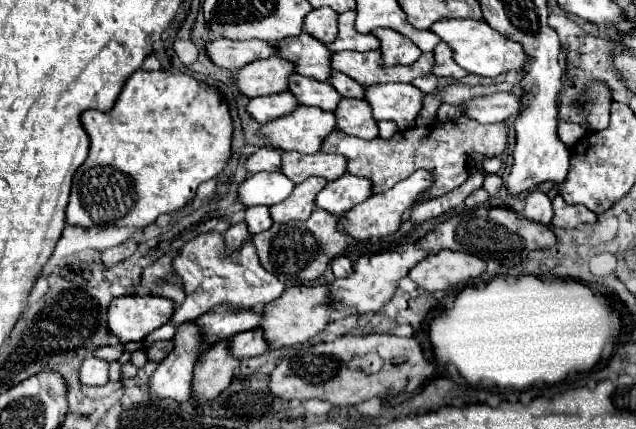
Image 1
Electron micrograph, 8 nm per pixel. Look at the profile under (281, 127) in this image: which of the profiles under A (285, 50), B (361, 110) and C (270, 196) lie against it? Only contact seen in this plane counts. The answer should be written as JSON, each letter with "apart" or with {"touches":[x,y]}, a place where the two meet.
{"A":"apart","B":{"touches":[335,119]},"C":"apart"}

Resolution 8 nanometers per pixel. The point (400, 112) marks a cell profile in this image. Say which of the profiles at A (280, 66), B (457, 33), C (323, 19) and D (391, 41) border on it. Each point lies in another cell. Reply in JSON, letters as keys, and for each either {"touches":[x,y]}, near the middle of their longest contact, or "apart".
{"A":"apart","B":"apart","C":"apart","D":"apart"}

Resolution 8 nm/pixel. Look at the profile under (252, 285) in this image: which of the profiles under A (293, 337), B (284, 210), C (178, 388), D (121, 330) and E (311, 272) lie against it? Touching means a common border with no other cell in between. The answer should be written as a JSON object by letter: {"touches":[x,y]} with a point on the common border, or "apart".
{"A":{"touches":[276,298]},"B":"apart","C":{"touches":[177,327]},"D":{"touches":[161,325]},"E":{"touches":[264,267]}}

